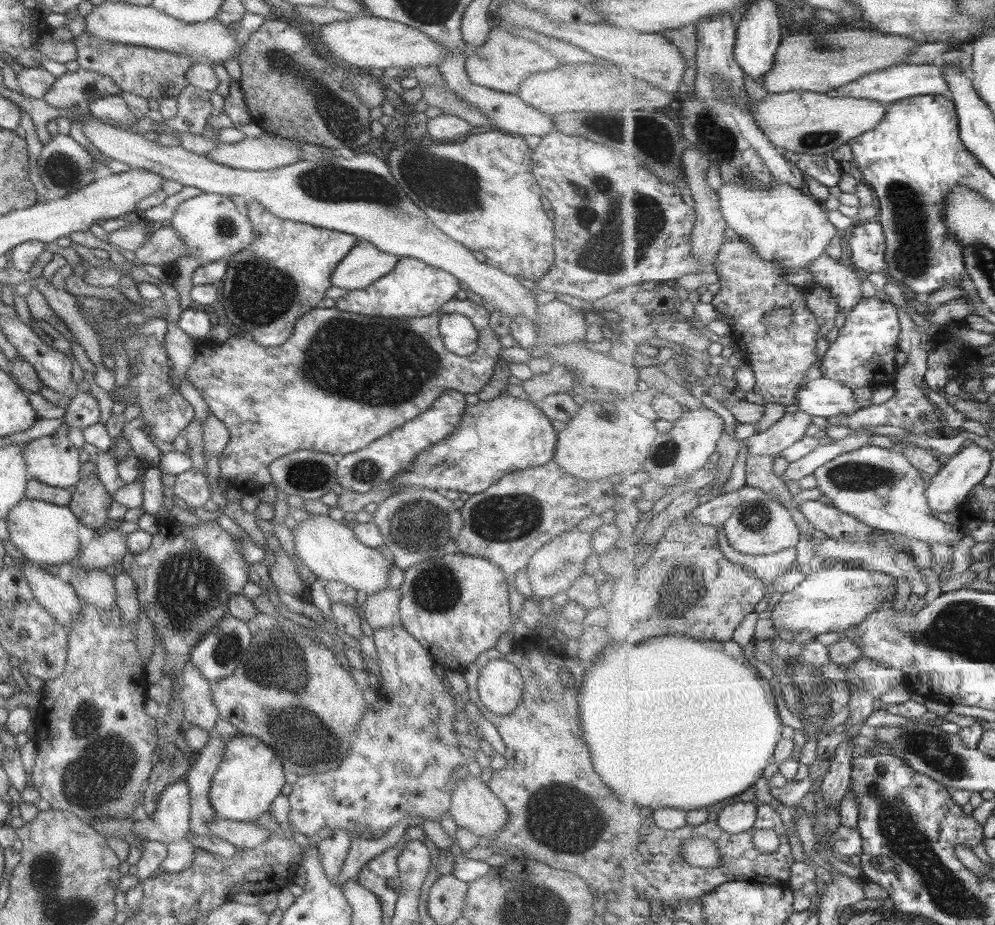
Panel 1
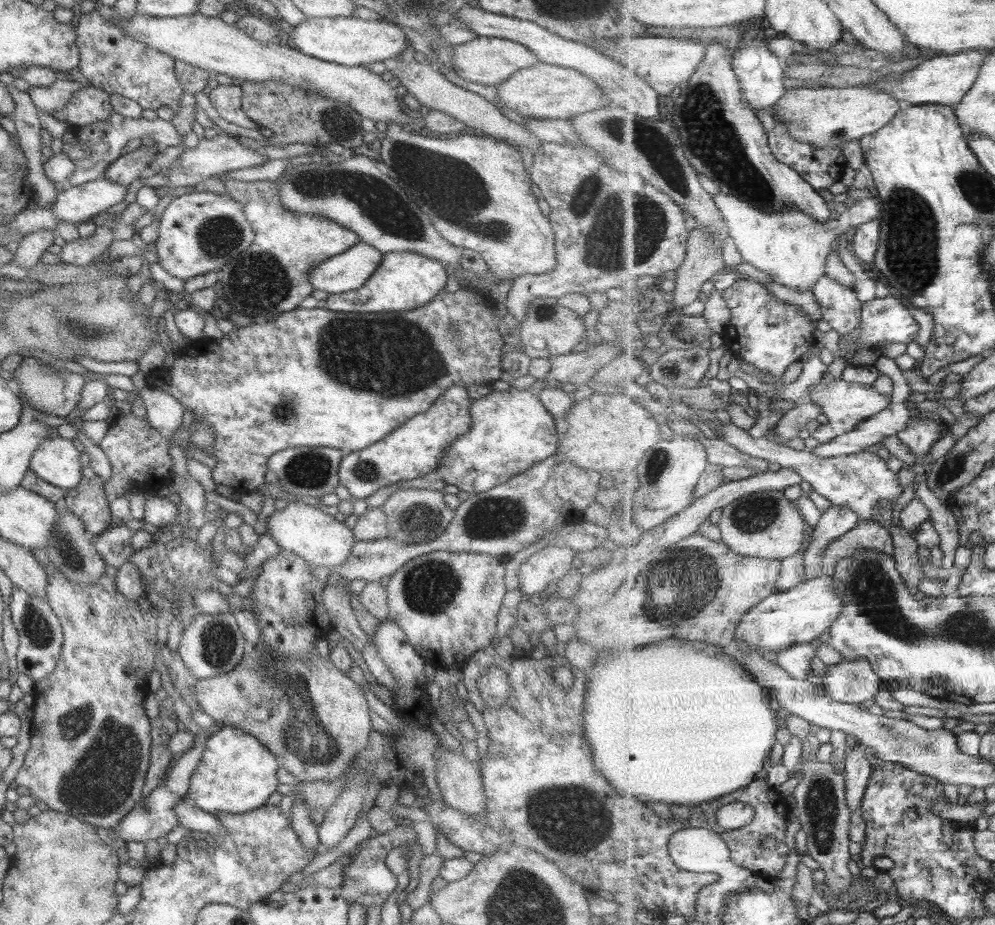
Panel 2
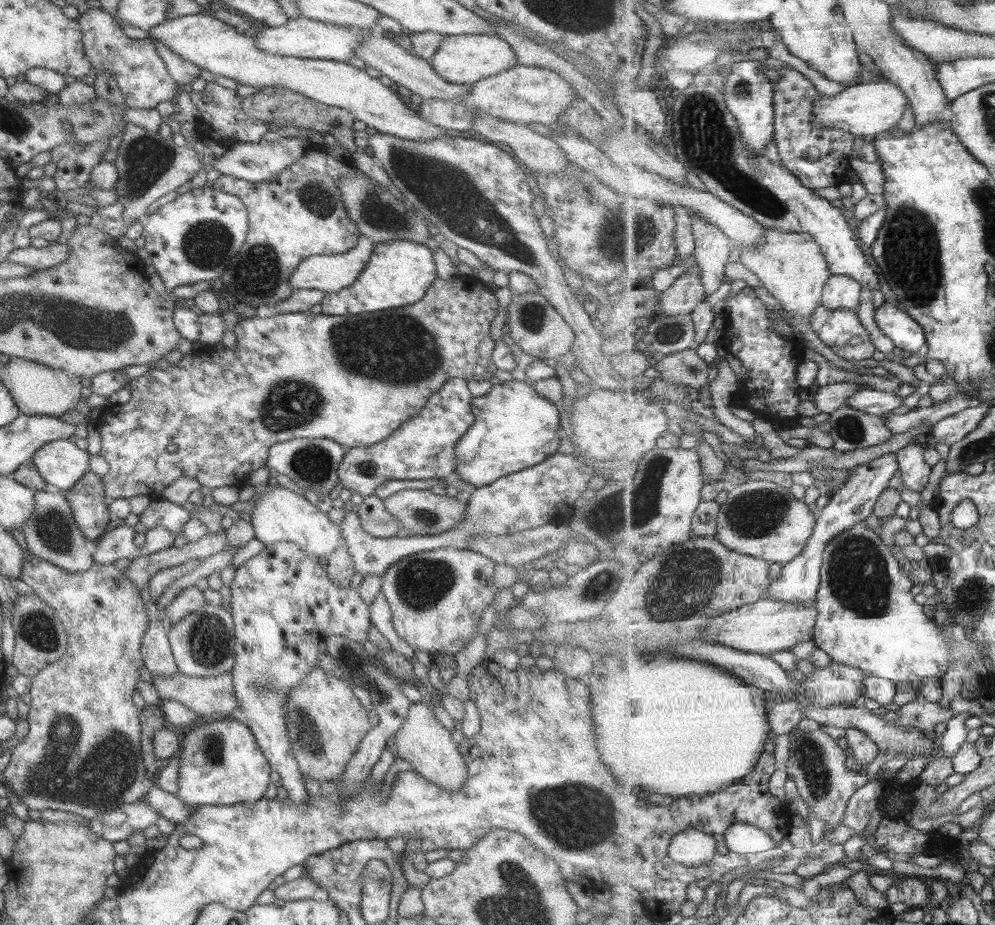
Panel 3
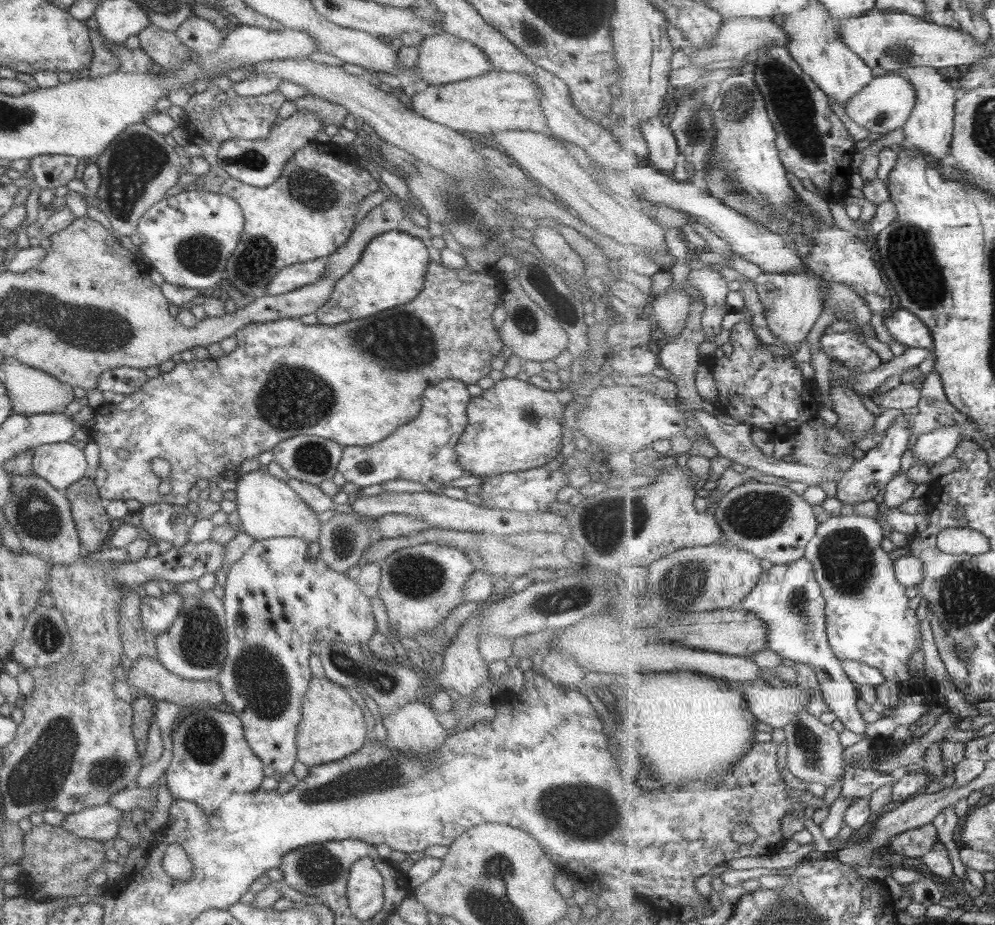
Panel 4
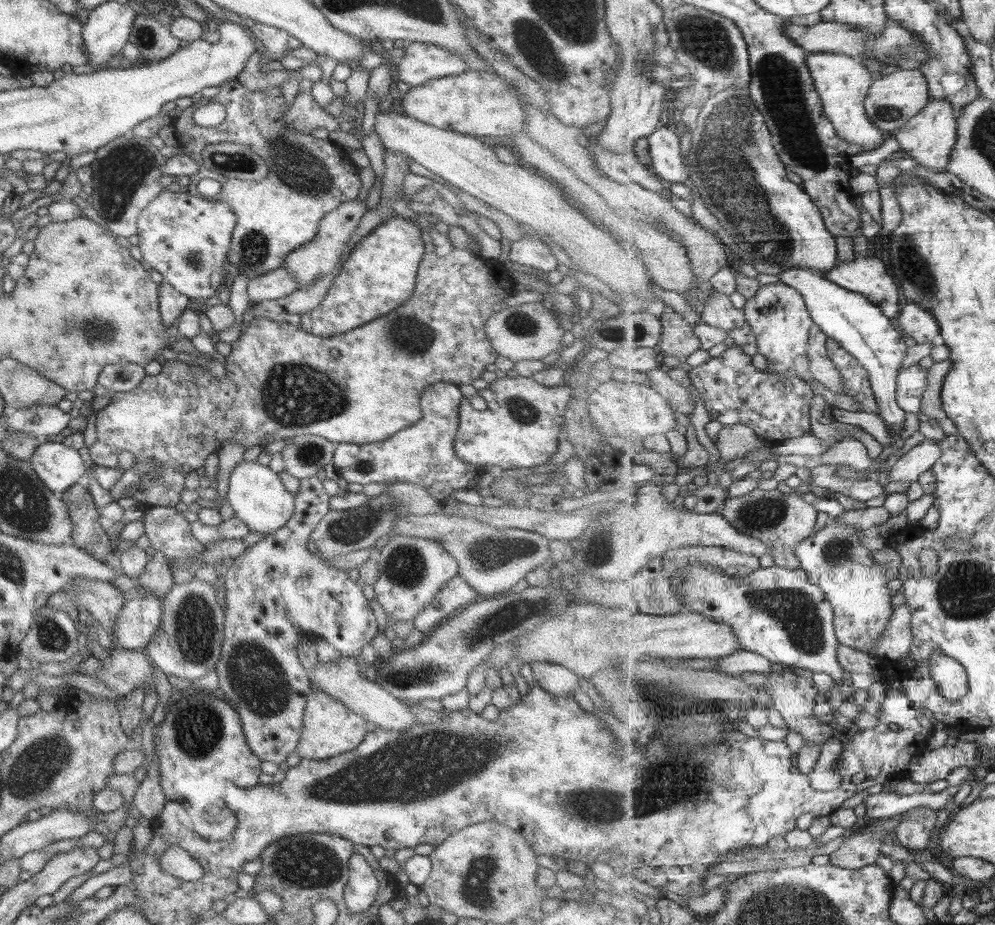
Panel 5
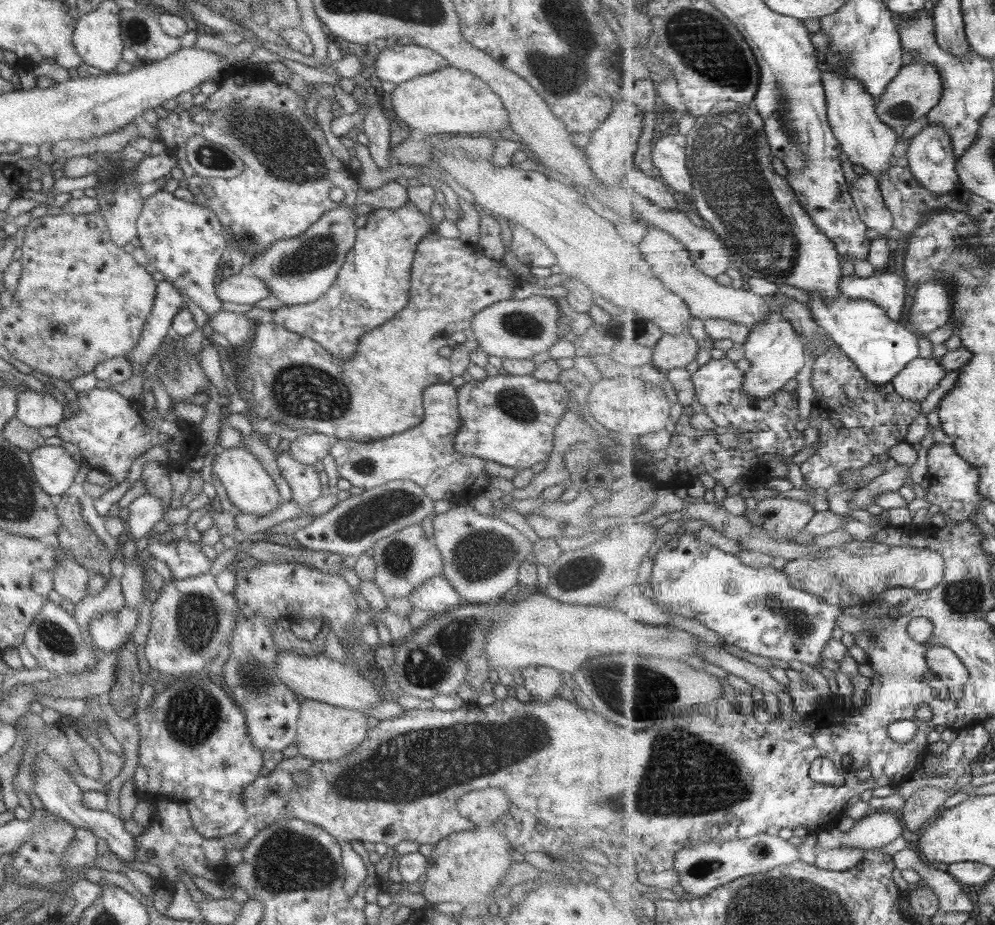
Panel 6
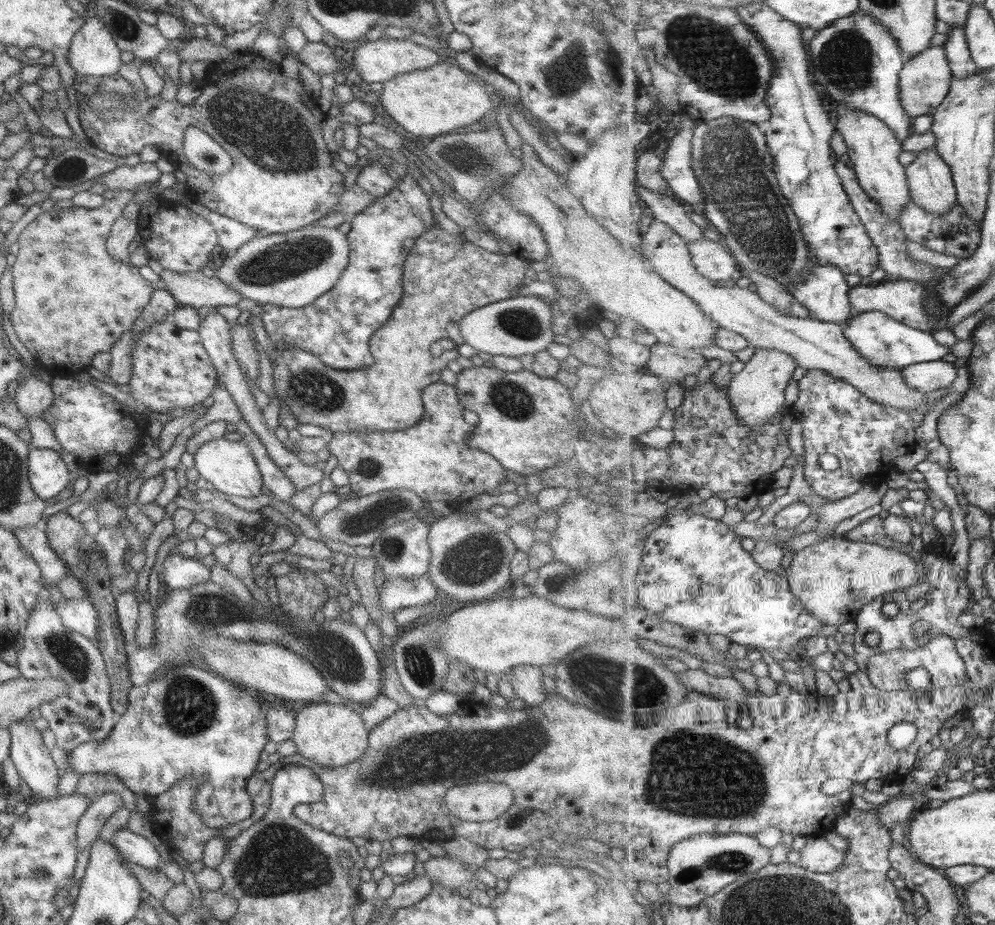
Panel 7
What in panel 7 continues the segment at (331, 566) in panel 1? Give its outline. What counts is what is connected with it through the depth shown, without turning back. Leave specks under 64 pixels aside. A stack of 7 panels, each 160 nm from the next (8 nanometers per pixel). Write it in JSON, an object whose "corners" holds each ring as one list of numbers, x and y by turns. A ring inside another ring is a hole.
{"corners":[[223,437,211,439,200,445,192,456,193,468,217,492,237,498,253,498,261,494,262,480,257,465,241,441,227,441]]}

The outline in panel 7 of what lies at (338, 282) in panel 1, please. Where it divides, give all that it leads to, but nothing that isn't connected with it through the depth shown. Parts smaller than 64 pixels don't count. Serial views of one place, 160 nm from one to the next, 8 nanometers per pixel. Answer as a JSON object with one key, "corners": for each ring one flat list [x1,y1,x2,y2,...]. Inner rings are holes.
{"corners":[[161,270,159,278,164,284,163,290,179,306,191,308,207,308,218,306,235,306,242,298,231,288,217,282,217,278,203,276,201,271,177,274,169,270]]}

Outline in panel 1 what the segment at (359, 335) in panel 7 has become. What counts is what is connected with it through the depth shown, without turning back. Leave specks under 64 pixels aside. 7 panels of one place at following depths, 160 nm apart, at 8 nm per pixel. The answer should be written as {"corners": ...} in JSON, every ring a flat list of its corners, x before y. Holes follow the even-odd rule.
{"corners":[[407,257,398,258,393,270,385,276,375,280,365,289,348,291,341,298,336,300,335,309,349,314,361,314,361,316,381,316,381,318,421,318,433,314,442,304,454,299,455,293,461,289,460,283,438,268,430,267,420,261,409,259]]}

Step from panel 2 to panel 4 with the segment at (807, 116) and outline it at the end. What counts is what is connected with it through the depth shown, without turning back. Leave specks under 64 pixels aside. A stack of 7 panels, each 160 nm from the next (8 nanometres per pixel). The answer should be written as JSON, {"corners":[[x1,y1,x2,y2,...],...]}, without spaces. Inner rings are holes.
{"corners":[[887,72,875,77,867,88,846,104,846,114,858,125,870,132,886,134,897,128,904,128,917,104,916,90,906,78]]}

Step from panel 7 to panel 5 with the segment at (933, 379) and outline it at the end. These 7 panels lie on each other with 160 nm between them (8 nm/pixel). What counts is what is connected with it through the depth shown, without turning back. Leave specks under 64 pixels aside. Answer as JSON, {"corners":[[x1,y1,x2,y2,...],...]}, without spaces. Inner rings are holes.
{"corners":[[913,365,903,369,897,377,898,387,896,399,899,406,906,412,919,412,927,390,929,369]]}

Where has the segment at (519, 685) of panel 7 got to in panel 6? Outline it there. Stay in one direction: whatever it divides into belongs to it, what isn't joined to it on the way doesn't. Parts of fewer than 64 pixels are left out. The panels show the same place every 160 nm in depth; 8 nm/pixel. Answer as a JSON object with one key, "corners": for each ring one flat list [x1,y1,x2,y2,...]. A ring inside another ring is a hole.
{"corners":[[528,666,520,671,523,677,521,687,529,693,530,698,545,702,558,695,557,688,562,684,562,675,554,668]]}

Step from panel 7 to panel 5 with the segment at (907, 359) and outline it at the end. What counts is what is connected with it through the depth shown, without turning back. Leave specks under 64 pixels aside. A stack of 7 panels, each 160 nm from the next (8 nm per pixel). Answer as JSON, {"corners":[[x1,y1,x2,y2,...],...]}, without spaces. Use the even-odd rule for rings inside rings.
{"corners":[[749,252,742,261,745,264,751,264,758,274,778,276,784,284,792,286,804,297,812,319,828,337,838,340,853,354,869,372,872,389,876,393,876,399,880,407,880,415,883,417,885,427,893,437,897,430,902,430,905,426,905,412,896,399,897,394,897,377,900,374,903,360,909,352,905,340,899,329,893,328,891,320,883,314,879,306,871,303,861,294,853,293,851,290,839,287,835,282,830,282,822,274,817,274,815,270,809,270,807,267,782,269,780,265,770,264,765,260,759,260,760,256,755,256]]}

